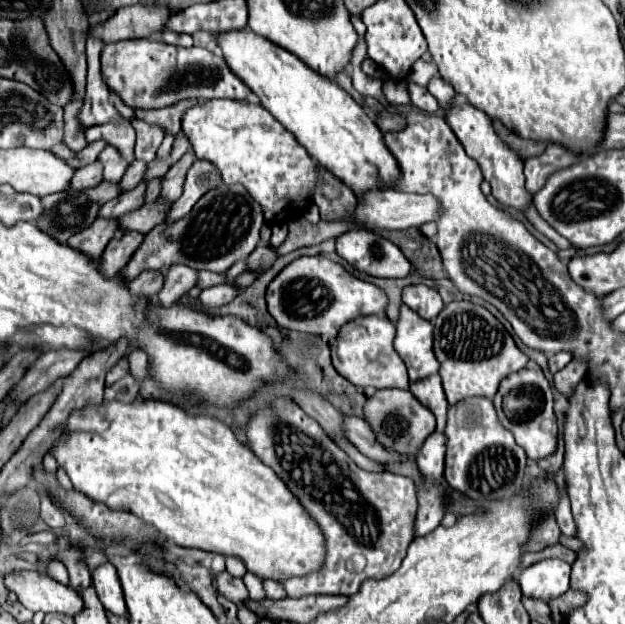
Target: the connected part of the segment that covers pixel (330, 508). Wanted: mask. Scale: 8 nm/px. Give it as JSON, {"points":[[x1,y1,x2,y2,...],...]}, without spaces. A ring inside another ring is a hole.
{"points":[[279,396,263,402,247,420,247,442,251,452,267,464,297,496,309,516,321,528,325,538,325,562,319,570,301,578,287,578,281,582,289,598,303,598,311,594,345,594,351,596,359,590,365,578,387,578,405,558,407,546,413,540,413,518,417,514,417,492,411,478,389,472,367,472,359,468,293,400]]}

